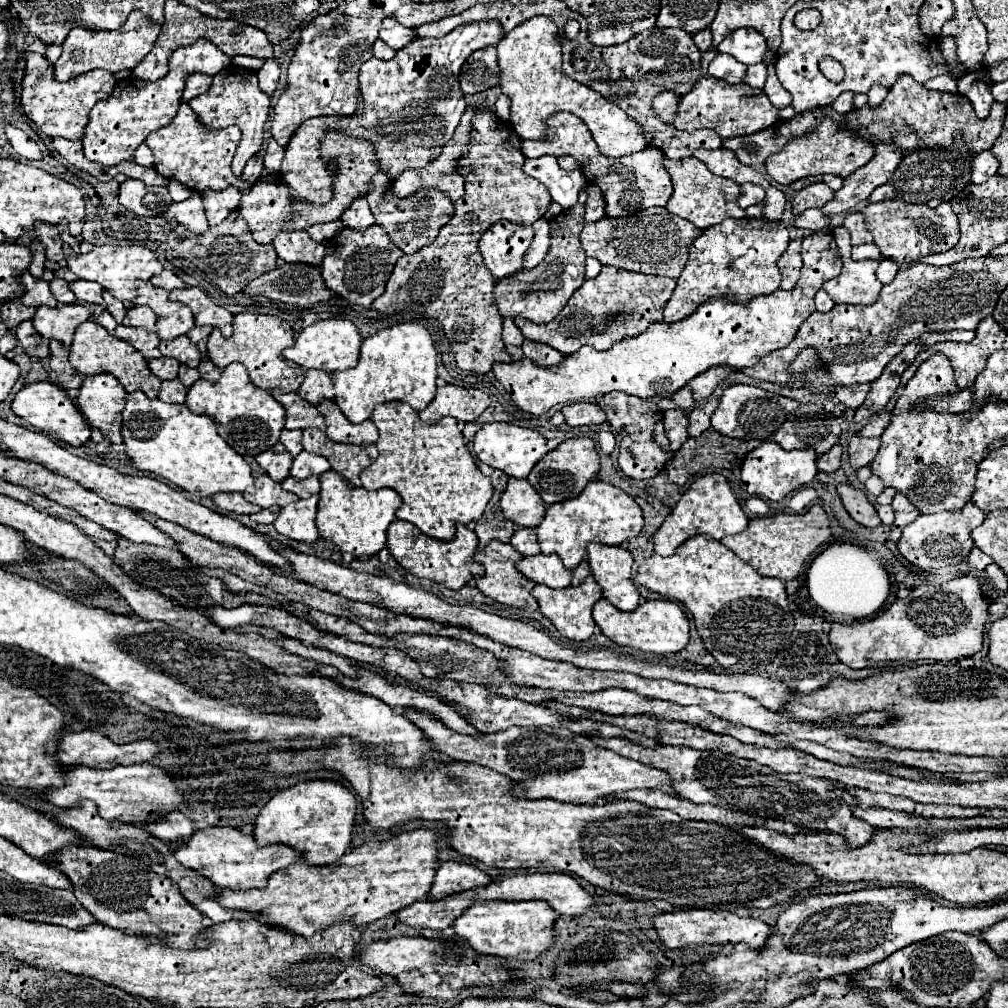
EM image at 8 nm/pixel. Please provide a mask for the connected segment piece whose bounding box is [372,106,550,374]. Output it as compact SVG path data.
M478 106L478 110L472 124L470 146L458 164L458 170L464 176L464 198L454 204L454 216L440 228L440 234L432 244L420 248L416 254L404 254L396 262L384 294L374 300L372 308L380 314L414 310L434 316L446 332L458 368L486 374L492 370L494 362L510 362L512 358L502 344L502 316L492 300L496 278L484 266L478 240L500 220L522 226L534 224L548 210L550 194L544 184L538 184L538 180L524 174L520 136L514 128L500 120L492 110L482 106Z

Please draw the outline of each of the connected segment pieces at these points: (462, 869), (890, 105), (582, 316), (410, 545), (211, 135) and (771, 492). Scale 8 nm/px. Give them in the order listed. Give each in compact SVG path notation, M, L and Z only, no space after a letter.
M442 862L436 872L428 898L442 898L442 896L458 894L476 886L486 886L492 880L494 880L492 876L488 876L480 868L470 866L466 862Z
M900 76L894 88L888 90L888 96L880 106L872 108L870 104L866 104L864 108L854 108L848 114L844 114L844 122L838 124L840 128L848 128L850 132L856 132L862 140L870 142L872 146L894 144L900 148L902 156L926 148L954 148L956 134L962 134L966 150L982 152L982 150L990 150L994 140L1000 136L1004 124L1004 112L1006 112L1006 104L992 102L988 118L980 120L966 96L926 90L914 78Z
M602 266L602 272L586 280L562 308L562 312L548 324L534 324L526 318L516 318L516 326L526 340L542 342L562 354L572 354L588 344L596 350L608 350L614 342L644 332L652 322L662 322L662 308L674 292L676 280L662 276L636 274L614 266Z
M394 520L388 526L388 542L386 542L386 546L388 546L390 554L394 556L394 560L400 566L404 566L408 572L412 572L414 576L420 576L420 578L428 578L428 580L440 582L440 584L444 584L446 588L452 588L452 590L462 588L470 578L485 574L482 564L475 562L473 558L476 546L478 546L478 538L464 524L456 526L456 536L450 542L442 542L442 540L434 540L434 538L422 534L410 522Z
M186 102L180 104L178 114L174 116L174 120L168 126L154 130L146 138L146 144L154 154L156 172L168 180L178 180L196 192L202 192L206 188L224 190L230 184L236 186L240 192L250 190L250 186L240 184L242 180L238 176L234 176L230 170L230 162L232 162L238 142L240 142L240 128L228 126L222 130L206 132L206 128L202 128L202 124L198 124L198 118L194 116L194 112L190 112L190 106Z
M762 442L756 450L748 452L742 464L742 490L752 496L762 496L766 500L782 500L786 494L794 492L802 484L808 484L818 468L816 468L818 454L810 450L782 450L776 442Z

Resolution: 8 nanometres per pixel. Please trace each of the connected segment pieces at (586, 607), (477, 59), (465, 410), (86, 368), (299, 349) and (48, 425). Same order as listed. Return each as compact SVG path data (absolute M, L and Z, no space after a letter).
M586 576L586 580L580 586L568 586L568 588L550 588L544 584L536 584L532 588L532 596L538 600L540 612L556 626L556 630L560 632L560 636L570 638L570 640L588 640L594 630L596 624L592 620L592 606L602 598L602 590L596 584L596 580L590 576Z
M486 46L476 50L462 66L460 88L464 94L476 94L500 84L500 70L496 60L496 48Z
M446 384L436 390L434 400L428 404L428 408L420 410L418 416L426 424L434 424L442 416L454 416L456 420L472 422L488 406L490 406L490 398L486 392L474 388L462 388L456 384Z
M86 320L76 328L74 342L70 346L70 364L80 374L110 372L110 374L114 374L118 378L118 382L124 386L126 392L142 390L148 398L156 398L158 396L158 388L160 388L160 382L162 382L158 376L154 376L150 372L148 362L144 360L144 356L134 346L130 346L128 342L122 342L120 338L108 334L106 328L102 328L94 320Z
M330 318L330 320L320 320L314 322L310 326L306 326L294 346L286 348L282 354L286 360L296 362L302 368L318 368L324 372L334 372L334 370L348 370L358 362L358 354L360 354L360 344L362 344L362 336L358 334L356 326L350 320L342 320L342 318Z
M34 382L24 386L12 400L12 408L14 414L24 418L28 424L32 424L36 430L50 434L52 438L66 442L70 446L82 446L88 438L90 438L90 424L88 420L82 416L82 412L78 410L78 406L74 404L74 400L66 394L66 390L62 390L60 386L52 384L52 382Z

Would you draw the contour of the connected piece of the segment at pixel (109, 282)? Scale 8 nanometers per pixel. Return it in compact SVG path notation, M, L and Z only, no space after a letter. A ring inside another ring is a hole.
M96 246L88 254L78 254L68 258L68 268L82 280L94 280L102 288L110 290L118 300L134 300L136 280L150 280L150 276L162 272L160 260L152 250L144 246Z

